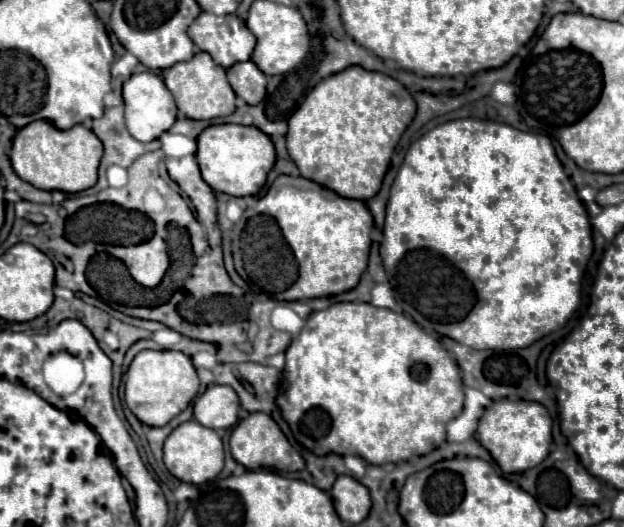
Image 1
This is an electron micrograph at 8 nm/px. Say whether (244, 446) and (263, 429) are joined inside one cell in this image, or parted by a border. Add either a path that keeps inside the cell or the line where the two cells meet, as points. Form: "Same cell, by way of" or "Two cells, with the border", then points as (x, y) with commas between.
Same cell, by way of (255, 437)

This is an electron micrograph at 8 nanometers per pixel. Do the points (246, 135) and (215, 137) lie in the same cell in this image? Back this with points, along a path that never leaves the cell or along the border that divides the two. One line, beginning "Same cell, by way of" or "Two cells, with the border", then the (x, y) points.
Same cell, by way of (232, 129)

